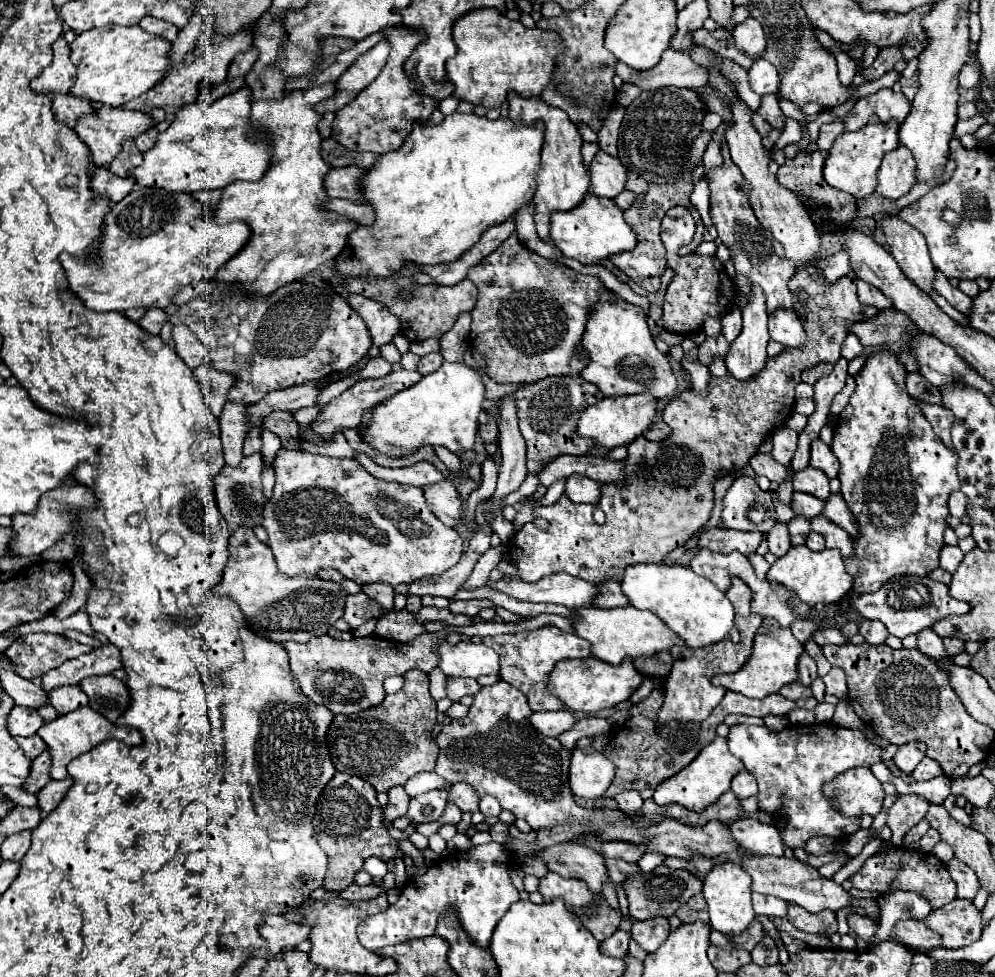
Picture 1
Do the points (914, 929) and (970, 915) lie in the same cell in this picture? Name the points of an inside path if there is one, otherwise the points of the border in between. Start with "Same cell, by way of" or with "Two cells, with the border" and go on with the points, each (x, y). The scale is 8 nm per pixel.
Two cells, with the border (923, 919), (927, 925), (932, 927), (932, 930), (938, 932), (943, 938), (943, 947)

